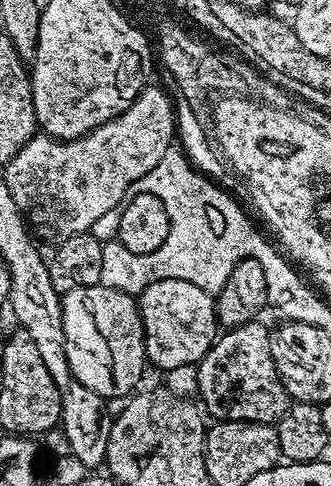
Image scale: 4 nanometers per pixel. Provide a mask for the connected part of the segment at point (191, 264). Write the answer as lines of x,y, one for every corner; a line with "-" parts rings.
172,148
157,160
157,164
137,183
144,194
157,196
169,212
169,236
157,252
134,254
122,248
104,249
101,260
101,283
138,295
151,282
162,278
189,280
212,296
229,280
229,272
243,258
247,258
247,238
255,238
260,231
243,215
243,210
211,178
204,176
188,161
182,149

